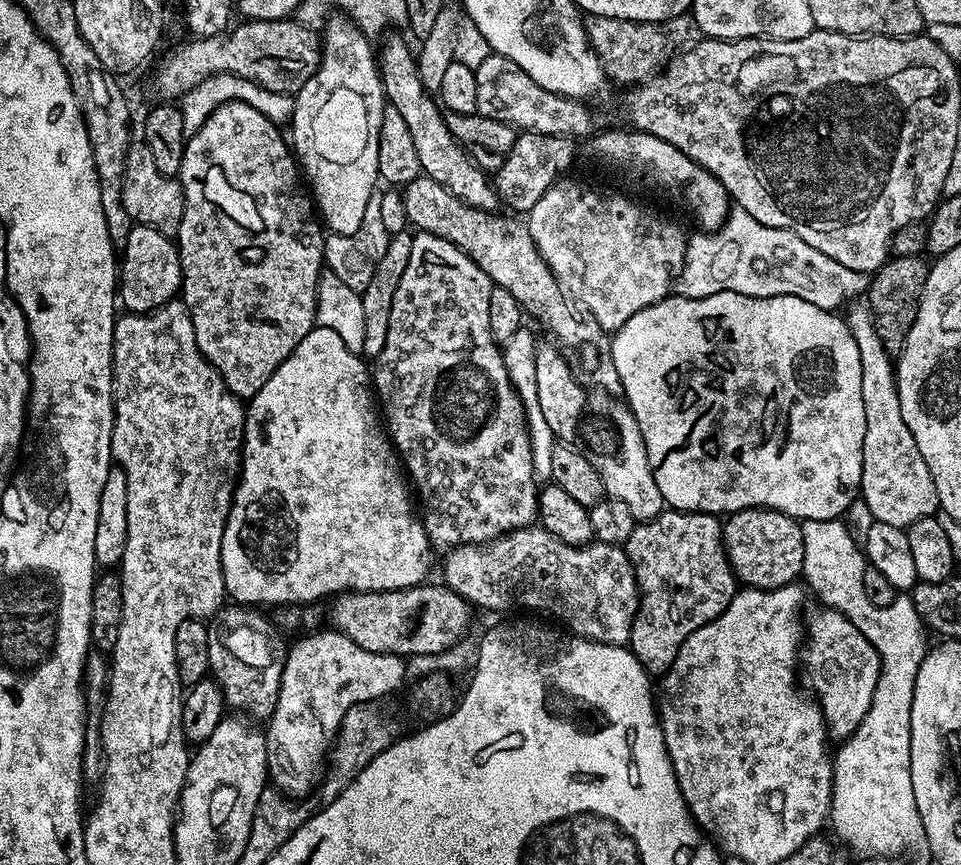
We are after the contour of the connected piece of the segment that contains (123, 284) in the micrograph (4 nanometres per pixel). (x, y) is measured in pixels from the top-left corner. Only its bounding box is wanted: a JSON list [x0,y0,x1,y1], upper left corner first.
[118,224,180,313]

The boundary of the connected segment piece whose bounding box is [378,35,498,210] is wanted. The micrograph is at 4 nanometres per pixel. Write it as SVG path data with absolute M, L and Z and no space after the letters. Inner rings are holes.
M387 36L383 37L384 45L378 48L378 67L380 81L384 87L384 98L394 110L398 110L398 114L402 114L402 119L410 130L414 150L418 150L421 173L446 186L450 194L454 194L470 206L485 210L495 209L498 197L489 173L480 169L468 157L467 150L452 137L450 130L446 130L441 105L434 99L433 93L426 90L418 74L417 53L414 48L400 36Z

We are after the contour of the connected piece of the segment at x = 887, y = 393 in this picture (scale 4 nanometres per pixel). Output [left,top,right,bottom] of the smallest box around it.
[859,338,940,529]

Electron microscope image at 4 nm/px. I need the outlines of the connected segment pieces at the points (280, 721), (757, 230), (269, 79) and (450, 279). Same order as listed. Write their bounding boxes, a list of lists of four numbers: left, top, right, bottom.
[[266,630,405,792],[674,207,869,310],[152,18,322,102],[374,231,538,548]]

